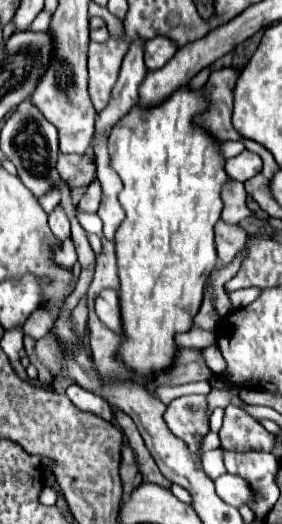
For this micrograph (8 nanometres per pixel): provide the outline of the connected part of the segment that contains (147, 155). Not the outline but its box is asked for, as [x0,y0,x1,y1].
[109,86,231,390]

